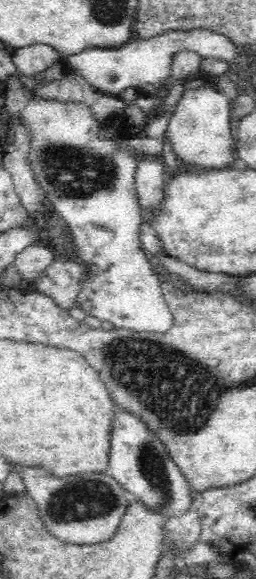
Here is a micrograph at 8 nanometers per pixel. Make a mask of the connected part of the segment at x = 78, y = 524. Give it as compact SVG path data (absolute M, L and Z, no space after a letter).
M38 467L22 468L20 476L25 490L39 506L43 524L55 538L73 545L95 545L111 540L121 525L131 496L121 484L106 473L84 473L54 478Z

